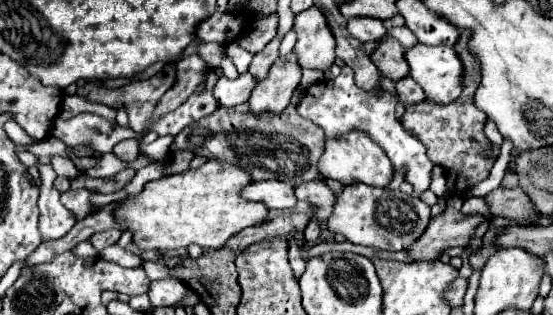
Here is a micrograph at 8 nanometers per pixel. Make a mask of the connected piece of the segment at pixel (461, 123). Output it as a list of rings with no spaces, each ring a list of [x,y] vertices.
[[[467,32],[459,34],[453,48],[461,56],[461,62],[463,62],[463,92],[461,92],[461,96],[449,104],[437,104],[427,98],[427,100],[421,100],[419,104],[405,106],[401,124],[421,144],[425,144],[427,156],[431,158],[431,162],[443,168],[443,174],[447,178],[447,196],[449,198],[451,196],[465,198],[467,192],[475,184],[479,184],[481,180],[485,180],[489,176],[489,170],[495,160],[493,160],[493,156],[489,156],[491,142],[483,134],[487,116],[483,116],[483,112],[479,112],[473,104],[473,94],[479,86],[481,72],[479,72],[479,64],[475,64],[475,58],[471,56],[471,52],[467,52]]]

